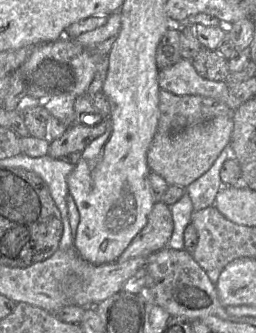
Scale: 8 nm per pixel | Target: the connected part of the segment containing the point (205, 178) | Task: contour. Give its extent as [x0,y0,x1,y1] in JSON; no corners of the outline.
[185,144,230,211]

